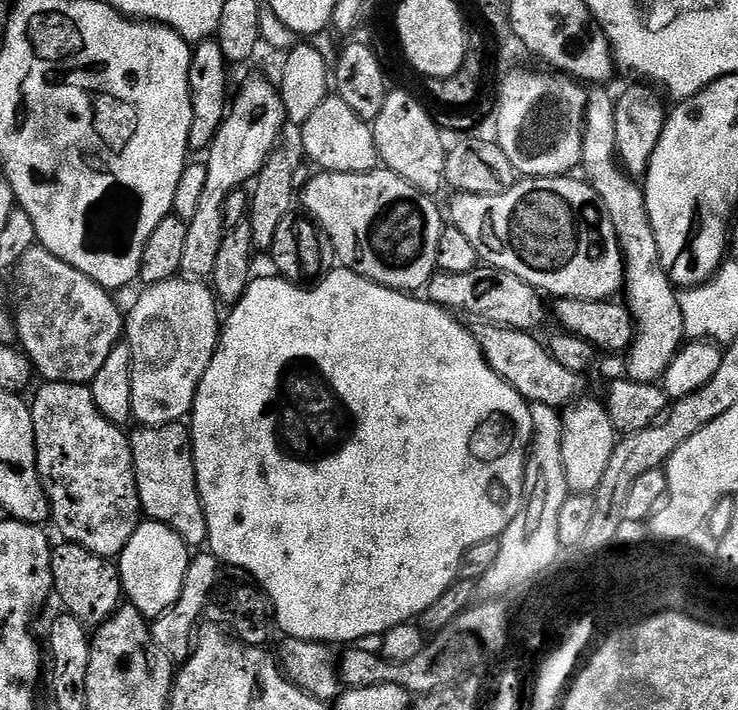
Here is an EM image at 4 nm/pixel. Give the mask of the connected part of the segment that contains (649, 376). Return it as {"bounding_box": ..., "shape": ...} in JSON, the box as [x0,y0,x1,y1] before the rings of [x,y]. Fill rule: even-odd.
{"bounding_box":[580,86,685,384],"shape":[[[604,86],[587,89],[588,113],[584,116],[584,149],[580,162],[588,184],[608,211],[610,222],[614,222],[616,237],[624,255],[622,296],[625,296],[626,307],[636,324],[636,336],[626,353],[628,364],[625,373],[636,384],[652,384],[663,377],[676,357],[676,351],[685,343],[682,308],[679,306],[678,289],[660,261],[654,226],[650,226],[650,214],[646,210],[644,189],[621,169],[617,161],[614,138],[616,100],[608,90]]]}

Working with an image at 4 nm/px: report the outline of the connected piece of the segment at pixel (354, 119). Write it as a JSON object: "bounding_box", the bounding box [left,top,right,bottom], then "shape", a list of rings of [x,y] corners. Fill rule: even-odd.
{"bounding_box":[299,95,380,174],"shape":[[[328,95],[322,106],[318,106],[318,110],[314,110],[310,118],[306,118],[299,132],[300,144],[304,147],[305,154],[317,164],[317,169],[362,174],[372,172],[380,164],[371,123],[358,118],[358,114],[354,114],[354,110],[350,110],[350,106],[346,106],[346,102],[342,102],[338,95]]]}

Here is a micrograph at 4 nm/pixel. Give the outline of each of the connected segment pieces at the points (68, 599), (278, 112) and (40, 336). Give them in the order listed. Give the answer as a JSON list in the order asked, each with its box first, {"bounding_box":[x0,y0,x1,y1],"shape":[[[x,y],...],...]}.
[{"bounding_box":[52,542,122,630],"shape":[[[60,542],[52,550],[52,583],[55,595],[60,595],[60,600],[64,603],[63,611],[69,616],[78,618],[85,628],[95,630],[101,624],[105,624],[108,619],[115,614],[117,608],[122,603],[122,589],[120,587],[120,569],[109,557],[99,556],[90,550],[86,550],[77,544]]]},{"bounding_box":[181,76,288,278],"shape":[[[256,76],[248,80],[240,89],[235,89],[228,115],[225,116],[214,142],[206,153],[206,187],[202,190],[202,198],[194,218],[188,221],[186,247],[182,253],[181,273],[188,278],[208,278],[214,270],[214,262],[218,259],[218,246],[222,246],[222,238],[226,231],[224,224],[224,207],[228,204],[228,195],[244,183],[255,181],[262,170],[266,158],[281,143],[280,135],[286,129],[288,115],[282,106],[277,85],[262,77]]]},{"bounding_box":[10,247,126,384],"shape":[[[42,247],[31,248],[22,254],[22,258],[16,263],[10,292],[14,297],[14,321],[16,328],[16,340],[28,363],[33,366],[37,375],[49,383],[82,384],[91,383],[102,368],[106,358],[110,358],[110,350],[121,343],[124,336],[126,323],[125,313],[120,313],[118,305],[112,301],[113,293],[107,288],[98,286],[86,274],[74,270],[62,258],[50,254],[50,250]]]}]

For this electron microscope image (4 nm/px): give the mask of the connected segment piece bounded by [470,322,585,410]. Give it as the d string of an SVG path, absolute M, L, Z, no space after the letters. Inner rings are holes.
M476 322L470 331L476 339L476 344L482 350L486 362L500 377L529 404L541 404L557 410L563 410L581 395L585 377L574 370L566 370L548 353L545 341L535 340L531 332L514 330L501 324Z

